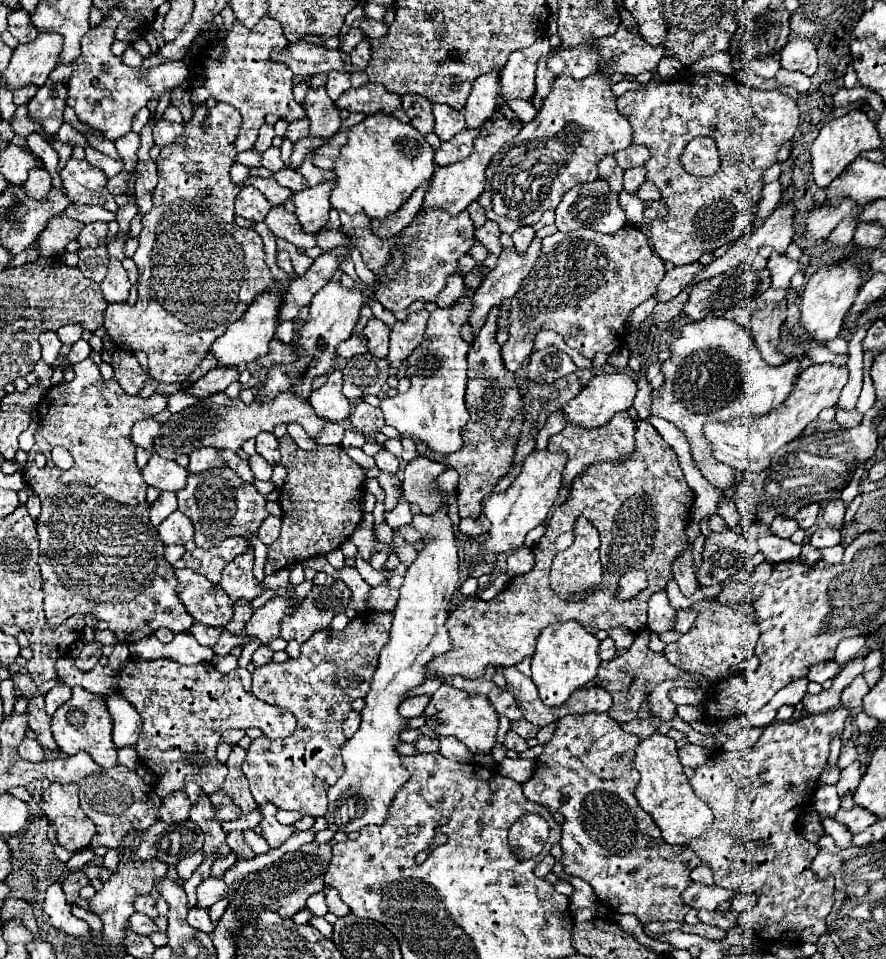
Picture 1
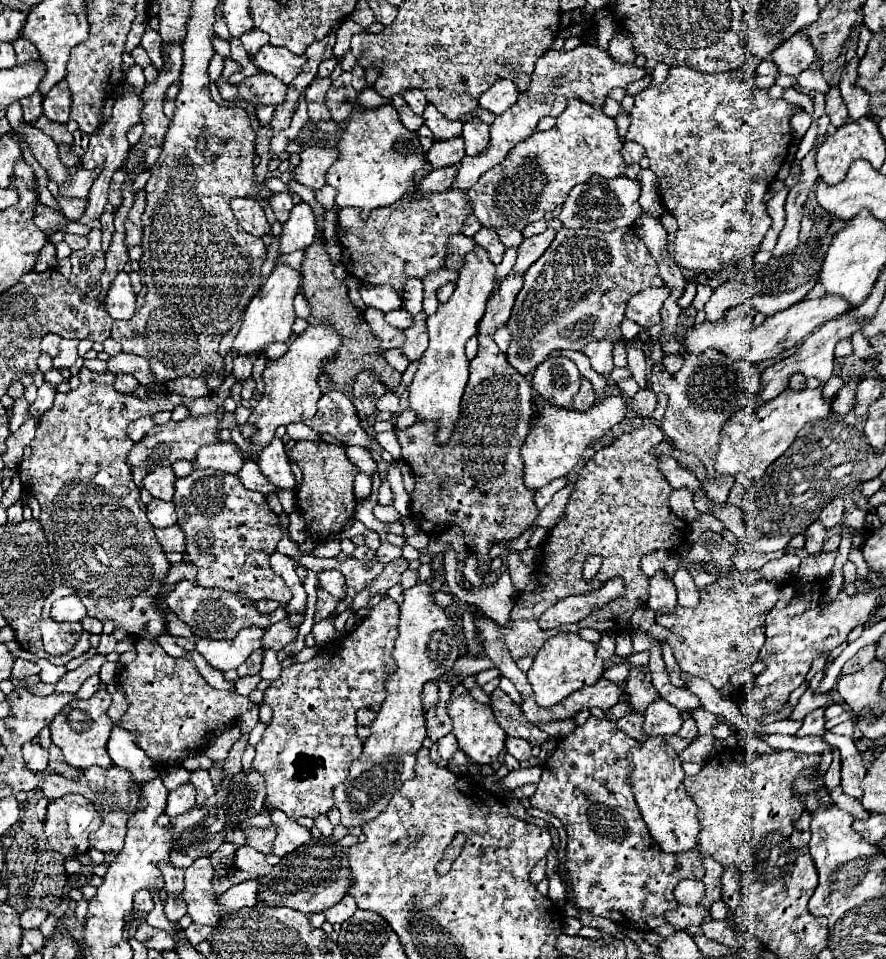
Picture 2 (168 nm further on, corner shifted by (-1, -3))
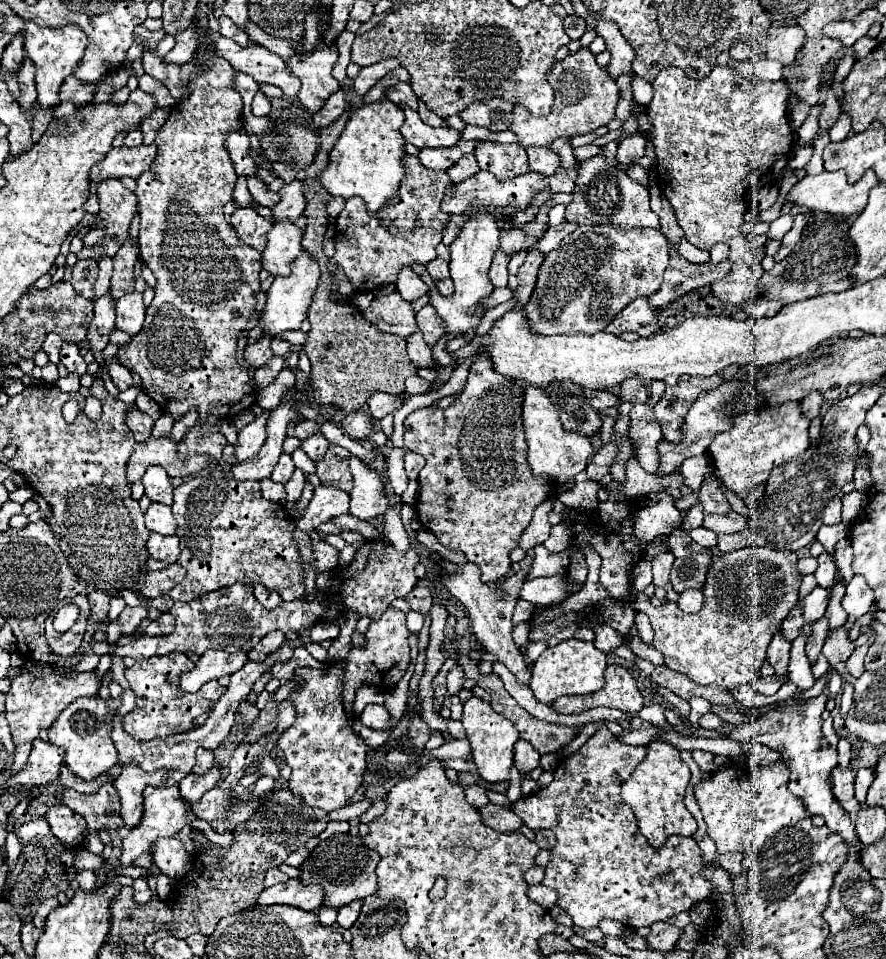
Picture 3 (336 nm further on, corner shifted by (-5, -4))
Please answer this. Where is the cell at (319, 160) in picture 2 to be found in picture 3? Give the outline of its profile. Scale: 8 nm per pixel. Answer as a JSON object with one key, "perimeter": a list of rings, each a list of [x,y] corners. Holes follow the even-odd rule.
{"perimeter":[[[292,181],[288,185],[284,185],[278,193],[280,193],[280,201],[272,207],[272,217],[278,219],[290,219],[296,221],[306,207],[306,197],[302,195],[302,181]]]}

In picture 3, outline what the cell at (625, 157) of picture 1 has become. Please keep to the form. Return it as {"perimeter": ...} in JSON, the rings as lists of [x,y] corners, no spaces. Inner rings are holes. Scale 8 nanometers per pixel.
{"perimeter":[[[638,133],[630,135],[624,141],[620,141],[618,151],[616,151],[616,159],[622,165],[634,165],[644,155],[644,149],[646,149],[646,139],[642,135],[638,135]]]}

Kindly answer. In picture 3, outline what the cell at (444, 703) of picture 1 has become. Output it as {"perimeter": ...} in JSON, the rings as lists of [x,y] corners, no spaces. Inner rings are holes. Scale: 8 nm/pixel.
{"perimeter":[[[472,697],[464,703],[462,725],[466,729],[466,739],[470,741],[474,763],[478,767],[478,775],[488,783],[500,783],[510,779],[510,767],[514,761],[514,743],[518,741],[516,727],[504,717],[498,715],[486,701]]]}

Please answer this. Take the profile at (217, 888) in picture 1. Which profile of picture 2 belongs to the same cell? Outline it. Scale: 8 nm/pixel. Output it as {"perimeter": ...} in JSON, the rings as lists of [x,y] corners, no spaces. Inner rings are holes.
{"perimeter":[[[248,880],[248,882],[232,886],[224,894],[220,894],[216,900],[224,912],[232,912],[232,910],[240,910],[244,906],[256,906],[256,902],[258,902],[256,892],[258,892],[258,884],[254,880]]]}

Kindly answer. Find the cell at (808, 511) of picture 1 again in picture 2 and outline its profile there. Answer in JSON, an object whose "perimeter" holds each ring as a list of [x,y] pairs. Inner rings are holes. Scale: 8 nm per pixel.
{"perimeter":[[[818,520],[812,522],[806,530],[806,550],[808,550],[808,554],[822,552],[822,544],[824,544],[826,536],[828,536],[828,530]]]}

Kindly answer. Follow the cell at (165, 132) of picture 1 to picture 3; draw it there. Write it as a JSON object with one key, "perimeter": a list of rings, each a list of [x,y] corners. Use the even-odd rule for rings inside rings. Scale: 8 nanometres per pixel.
{"perimeter":[[[156,143],[140,145],[140,147],[120,147],[112,149],[94,169],[92,169],[92,181],[104,181],[108,177],[120,179],[120,177],[134,177],[138,179],[144,171],[150,169],[154,157],[156,157]]]}

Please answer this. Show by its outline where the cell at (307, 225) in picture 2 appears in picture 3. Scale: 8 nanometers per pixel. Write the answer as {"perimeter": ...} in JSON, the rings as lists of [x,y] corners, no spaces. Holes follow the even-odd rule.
{"perimeter":[[[290,221],[274,223],[268,233],[266,249],[262,251],[262,267],[274,277],[290,275],[290,265],[302,251],[302,229]]]}

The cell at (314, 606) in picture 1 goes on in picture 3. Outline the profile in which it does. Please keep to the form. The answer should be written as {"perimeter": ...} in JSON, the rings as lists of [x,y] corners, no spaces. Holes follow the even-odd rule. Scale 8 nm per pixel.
{"perimeter":[[[272,631],[270,635],[266,635],[266,637],[248,653],[248,659],[250,659],[250,661],[264,661],[270,653],[276,653],[276,651],[282,647],[284,641],[286,641],[286,637],[284,637],[282,631]]]}

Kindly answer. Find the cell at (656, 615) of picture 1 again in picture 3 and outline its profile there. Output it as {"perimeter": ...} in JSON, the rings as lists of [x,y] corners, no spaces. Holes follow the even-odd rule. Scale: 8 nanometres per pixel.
{"perimeter":[[[662,551],[662,553],[658,553],[654,559],[652,559],[652,573],[654,573],[654,585],[656,587],[664,587],[666,589],[666,599],[668,601],[672,601],[676,603],[679,599],[679,594],[672,589],[672,585],[670,585],[670,567],[672,567],[672,563],[674,563],[674,555],[670,553],[670,551]]]}

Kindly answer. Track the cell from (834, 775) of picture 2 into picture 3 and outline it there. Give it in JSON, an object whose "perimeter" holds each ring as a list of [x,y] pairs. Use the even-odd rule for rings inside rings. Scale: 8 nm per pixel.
{"perimeter":[[[840,737],[840,743],[838,743],[838,757],[840,757],[840,763],[838,763],[840,769],[844,769],[844,767],[850,765],[852,753],[850,753],[850,743],[846,741],[846,737]]]}

